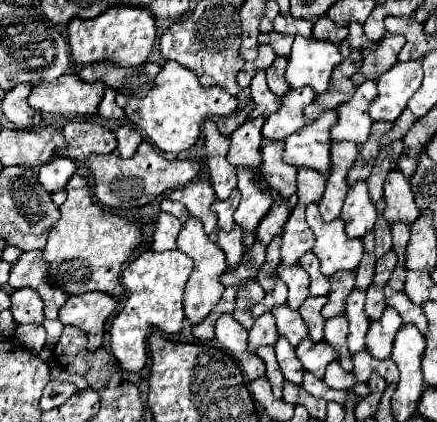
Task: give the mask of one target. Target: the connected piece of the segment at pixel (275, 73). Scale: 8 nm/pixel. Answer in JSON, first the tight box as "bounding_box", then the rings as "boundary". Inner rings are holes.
{"bounding_box":[266,57,290,97],"boundary":[[[276,57],[274,65],[266,71],[266,79],[268,79],[268,87],[274,95],[278,97],[284,97],[290,89],[290,85],[286,85],[286,77],[284,77],[284,71],[286,71],[286,57]]]}

